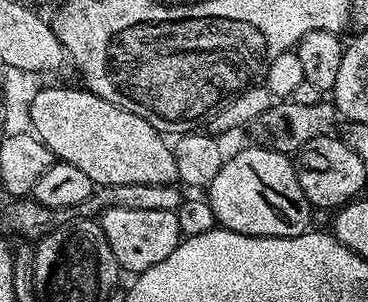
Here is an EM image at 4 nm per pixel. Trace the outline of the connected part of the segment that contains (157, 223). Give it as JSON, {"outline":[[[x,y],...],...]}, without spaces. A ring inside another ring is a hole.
{"outline":[[[107,208],[100,213],[99,223],[107,238],[107,246],[111,246],[111,254],[115,254],[118,269],[125,271],[126,268],[132,274],[146,272],[151,266],[163,262],[183,239],[176,212],[167,210]]]}

